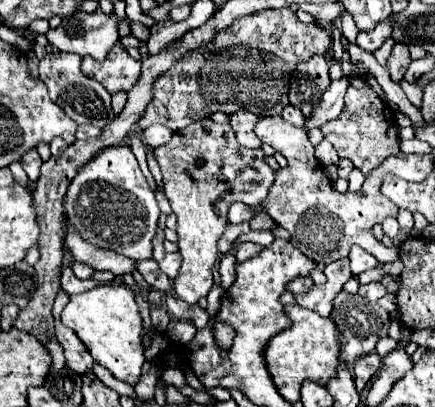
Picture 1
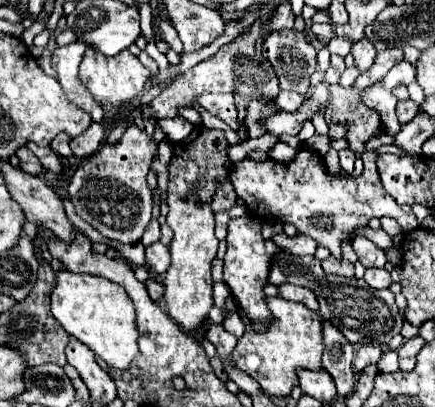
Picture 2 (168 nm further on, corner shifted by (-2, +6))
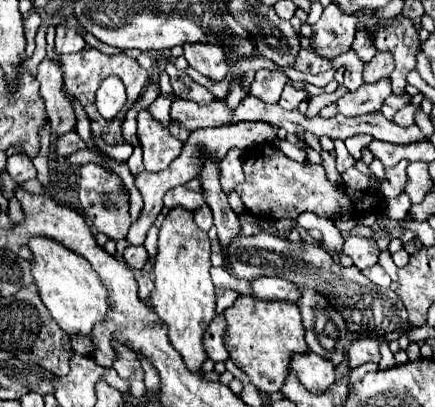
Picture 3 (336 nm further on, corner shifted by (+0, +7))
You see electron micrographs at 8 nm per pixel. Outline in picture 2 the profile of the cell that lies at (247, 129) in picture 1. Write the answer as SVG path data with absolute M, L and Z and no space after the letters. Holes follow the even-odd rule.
M201 94L199 98L195 98L195 102L207 108L213 116L227 122L233 130L235 126L239 126L235 118L235 104L231 102L231 94Z

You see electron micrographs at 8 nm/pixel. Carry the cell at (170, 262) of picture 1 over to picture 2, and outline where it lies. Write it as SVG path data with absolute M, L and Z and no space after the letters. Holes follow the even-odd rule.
M155 242L145 248L145 264L157 274L163 274L167 270L167 246L161 242Z

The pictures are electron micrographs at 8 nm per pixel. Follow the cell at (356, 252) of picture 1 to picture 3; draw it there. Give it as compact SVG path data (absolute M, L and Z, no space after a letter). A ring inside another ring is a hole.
M347 237L343 245L343 253L353 259L355 267L365 269L377 263L381 249L377 247L375 239L365 239L365 237Z

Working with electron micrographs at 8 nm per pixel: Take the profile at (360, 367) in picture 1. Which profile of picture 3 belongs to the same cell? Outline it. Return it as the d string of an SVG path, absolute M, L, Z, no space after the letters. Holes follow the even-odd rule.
M355 339L351 345L349 345L349 351L347 351L347 359L349 359L349 365L351 367L359 367L359 365L365 365L365 363L379 363L379 343L375 339Z

